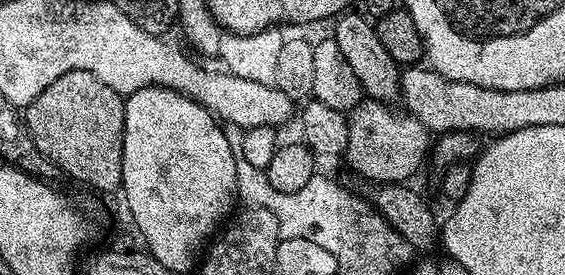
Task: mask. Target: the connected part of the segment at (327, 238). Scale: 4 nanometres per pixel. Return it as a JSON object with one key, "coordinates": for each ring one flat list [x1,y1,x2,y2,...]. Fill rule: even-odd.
{"coordinates":[[244,159,236,161,237,198,243,204,268,209,278,222,281,238,304,237,304,241,316,241,323,249,329,247,366,247,366,211,371,204,365,198,353,195,334,179,325,179,316,173,307,185,296,193,277,192,269,184,265,170,256,168]]}

